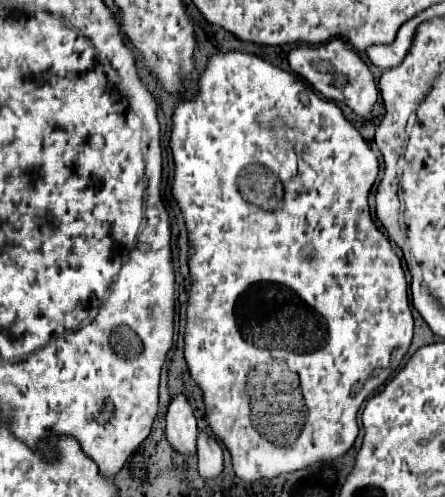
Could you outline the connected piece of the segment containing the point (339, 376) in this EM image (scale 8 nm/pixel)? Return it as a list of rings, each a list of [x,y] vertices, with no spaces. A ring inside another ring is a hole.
[[[246,52],[214,54],[208,62],[208,68],[200,76],[200,92],[190,100],[182,100],[176,106],[172,120],[174,120],[172,138],[170,138],[170,148],[174,156],[172,194],[186,220],[186,228],[192,244],[190,272],[194,280],[188,298],[188,308],[186,308],[184,354],[194,382],[204,392],[204,402],[208,406],[208,424],[212,432],[224,440],[226,448],[232,454],[234,472],[242,480],[274,478],[312,464],[334,460],[346,454],[358,436],[358,426],[354,426],[354,410],[360,410],[362,402],[376,388],[380,388],[386,382],[386,378],[396,370],[396,366],[408,352],[410,340],[413,338],[414,318],[408,304],[408,284],[406,284],[402,260],[394,252],[388,238],[376,228],[368,210],[368,196],[378,178],[378,156],[370,150],[370,146],[362,140],[360,132],[344,118],[342,110],[334,102],[320,98],[298,76],[288,74],[264,62],[262,58]],[[250,164],[260,164],[270,172],[274,172],[276,176],[280,176],[284,186],[284,200],[280,212],[262,214],[262,208],[248,204],[240,196],[236,180],[238,174]]]

